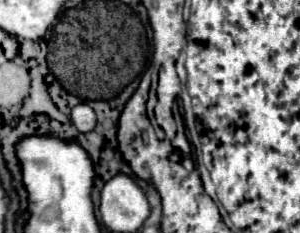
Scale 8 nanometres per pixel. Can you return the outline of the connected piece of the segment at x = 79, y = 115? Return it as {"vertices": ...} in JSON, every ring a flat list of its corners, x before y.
{"vertices":[[79,103,77,107,73,107,70,114,70,119,73,125,81,131,81,133,89,133,95,129,97,117,95,111,87,105,87,103]]}

